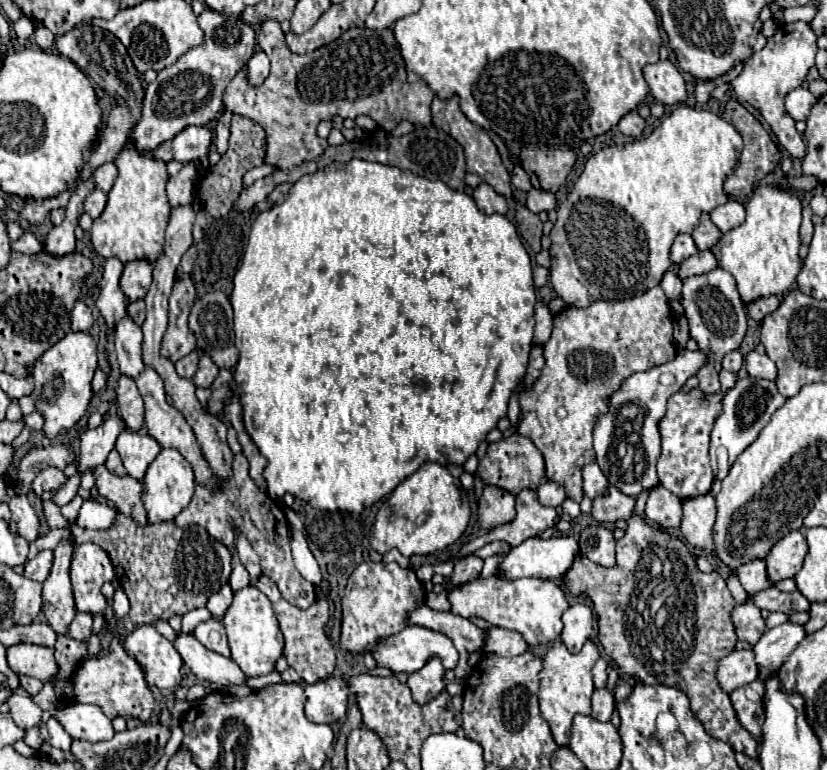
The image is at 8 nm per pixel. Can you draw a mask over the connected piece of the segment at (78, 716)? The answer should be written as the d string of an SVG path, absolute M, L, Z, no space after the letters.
M60 702L54 718L62 724L62 728L72 738L78 738L78 740L100 742L114 736L110 718L94 704Z

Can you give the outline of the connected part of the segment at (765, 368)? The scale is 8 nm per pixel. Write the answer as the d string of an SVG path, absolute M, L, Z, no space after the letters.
M756 350L748 352L746 358L746 370L752 378L764 378L764 380L776 380L778 376L778 370L776 370L776 364L766 356L766 354L758 354Z

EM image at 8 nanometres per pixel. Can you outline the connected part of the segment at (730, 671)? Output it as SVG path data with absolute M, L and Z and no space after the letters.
M734 650L718 664L718 682L726 692L732 692L740 686L758 678L758 664L752 650Z

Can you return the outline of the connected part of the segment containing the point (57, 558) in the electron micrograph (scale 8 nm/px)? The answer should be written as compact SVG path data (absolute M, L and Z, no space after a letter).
M62 538L54 550L54 566L48 580L42 584L44 614L56 634L66 636L68 626L76 616L74 594L70 586L70 558L72 558L72 540Z

